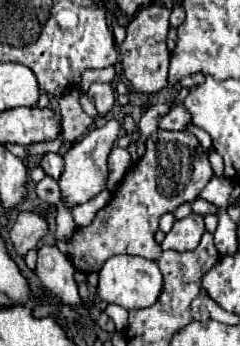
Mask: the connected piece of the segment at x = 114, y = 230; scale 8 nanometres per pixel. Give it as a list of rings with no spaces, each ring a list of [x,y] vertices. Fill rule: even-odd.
[[[159,129],[147,137],[145,145],[145,155],[139,159],[139,163],[135,163],[135,167],[127,171],[123,181],[113,191],[109,205],[97,211],[93,223],[77,227],[69,239],[55,241],[55,247],[71,259],[77,271],[87,275],[101,271],[101,265],[113,255],[137,255],[157,261],[163,252],[161,245],[155,241],[161,215],[177,209],[181,203],[195,201],[201,189],[211,181],[213,169],[195,135],[187,131]],[[185,145],[193,155],[185,155]]]

